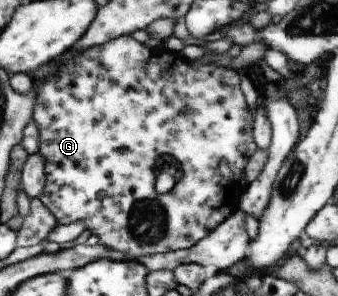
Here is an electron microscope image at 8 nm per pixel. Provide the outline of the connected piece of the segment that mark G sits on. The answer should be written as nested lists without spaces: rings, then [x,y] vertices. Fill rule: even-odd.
[[[126,35],[81,52],[59,67],[53,60],[49,65],[41,66],[29,75],[33,83],[38,86],[39,95],[36,97],[32,120],[40,131],[38,152],[46,159],[45,189],[38,198],[55,216],[58,225],[70,226],[72,223],[82,221],[93,235],[99,236],[101,245],[121,252],[129,260],[137,260],[144,255],[192,248],[239,210],[240,199],[246,188],[240,184],[239,178],[249,158],[258,150],[252,136],[254,119],[240,88],[240,76],[233,69],[211,64],[191,68],[190,64],[191,62],[185,61],[177,52],[162,49],[150,50],[145,44],[134,40],[131,35]],[[161,172],[167,172],[175,179],[175,188],[163,195],[156,192],[156,180]]]

